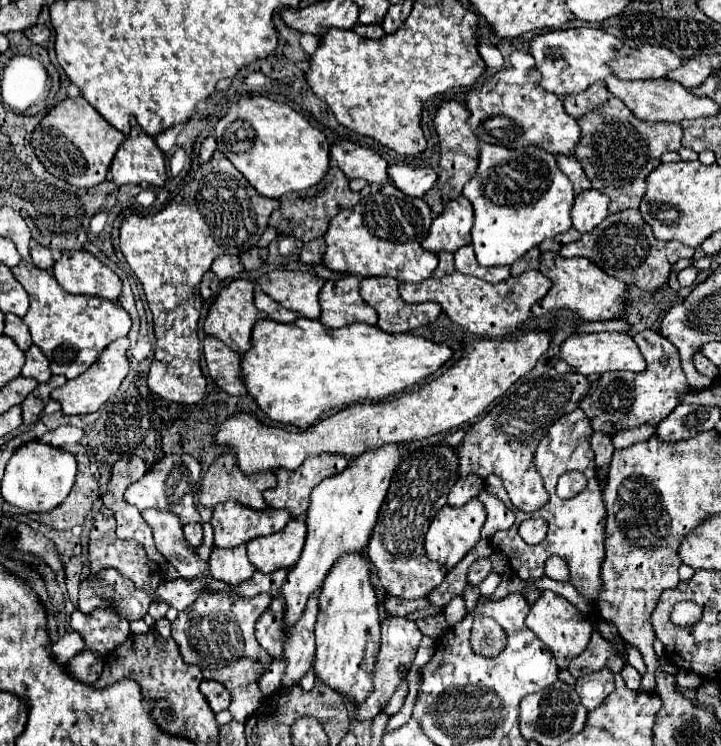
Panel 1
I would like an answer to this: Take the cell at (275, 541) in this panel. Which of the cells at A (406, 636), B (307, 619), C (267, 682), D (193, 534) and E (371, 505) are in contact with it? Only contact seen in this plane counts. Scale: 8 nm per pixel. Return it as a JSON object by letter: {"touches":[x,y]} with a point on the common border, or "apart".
{"A":"apart","B":"apart","C":"apart","D":"apart","E":{"touches":[303,545]}}

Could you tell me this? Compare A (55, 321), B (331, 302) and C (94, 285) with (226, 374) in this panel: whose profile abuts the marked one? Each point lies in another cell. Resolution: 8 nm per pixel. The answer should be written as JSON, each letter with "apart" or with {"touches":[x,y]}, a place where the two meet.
{"A":"apart","B":"apart","C":"apart"}

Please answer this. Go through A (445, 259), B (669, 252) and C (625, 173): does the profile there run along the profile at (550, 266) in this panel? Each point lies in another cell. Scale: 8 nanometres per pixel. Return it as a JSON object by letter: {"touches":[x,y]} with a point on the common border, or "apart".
{"A":"apart","B":{"touches":[596,265]},"C":"apart"}

